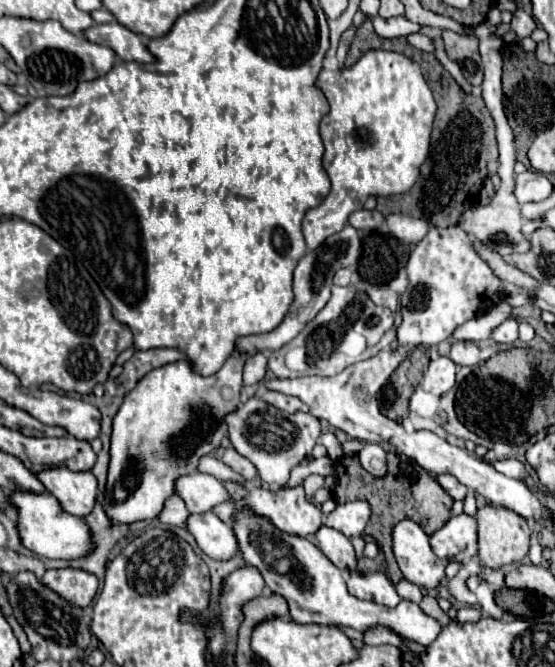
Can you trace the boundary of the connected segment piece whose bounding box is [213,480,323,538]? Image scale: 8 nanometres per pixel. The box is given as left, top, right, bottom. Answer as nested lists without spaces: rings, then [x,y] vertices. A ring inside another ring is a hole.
[[[253,480],[249,484],[249,492],[241,498],[233,498],[233,502],[225,502],[221,506],[217,506],[213,512],[225,522],[225,524],[233,524],[235,518],[237,518],[237,512],[243,508],[243,506],[249,506],[257,516],[261,518],[267,518],[269,522],[273,522],[273,526],[277,526],[277,530],[281,532],[287,532],[287,534],[295,534],[295,536],[301,536],[301,538],[309,538],[309,536],[315,536],[315,532],[323,526],[323,514],[321,510],[311,504],[307,498],[305,498],[305,492],[303,492],[303,486],[297,486],[293,490],[267,490],[263,484],[259,484],[257,480]]]

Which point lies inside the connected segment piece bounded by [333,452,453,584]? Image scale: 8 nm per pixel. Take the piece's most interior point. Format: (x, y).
(407, 491)

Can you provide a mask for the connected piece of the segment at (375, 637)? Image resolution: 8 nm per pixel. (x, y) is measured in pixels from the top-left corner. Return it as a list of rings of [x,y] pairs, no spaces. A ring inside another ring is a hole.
[[[371,626],[371,628],[367,628],[367,632],[365,632],[365,644],[393,644],[393,646],[401,646],[403,650],[407,650],[405,646],[403,646],[403,642],[401,642],[401,638],[397,636],[397,634],[393,634],[389,628],[385,628],[385,626]]]

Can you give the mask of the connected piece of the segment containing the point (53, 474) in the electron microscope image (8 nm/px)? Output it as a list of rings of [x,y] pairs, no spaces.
[[[49,468],[37,476],[43,486],[61,502],[63,510],[75,516],[91,514],[97,502],[97,478],[93,476],[93,472]]]

